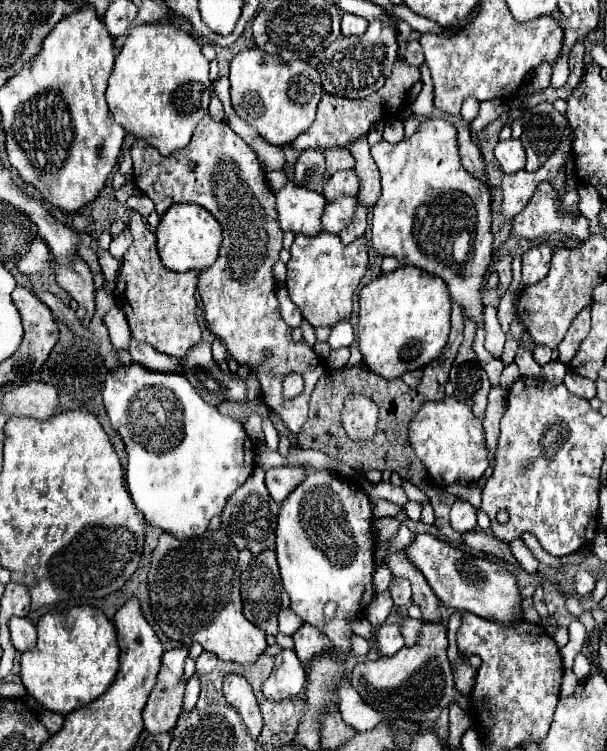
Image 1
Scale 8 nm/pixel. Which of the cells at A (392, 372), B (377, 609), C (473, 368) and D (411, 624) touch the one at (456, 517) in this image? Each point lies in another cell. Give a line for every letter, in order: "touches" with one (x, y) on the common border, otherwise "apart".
A: apart
B: apart
C: apart
D: apart

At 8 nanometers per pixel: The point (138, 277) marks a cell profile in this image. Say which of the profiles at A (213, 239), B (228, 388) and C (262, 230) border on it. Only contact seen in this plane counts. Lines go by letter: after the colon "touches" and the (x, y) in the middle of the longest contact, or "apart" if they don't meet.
A: touches (164, 264)
B: touches (191, 349)
C: touches (196, 288)

